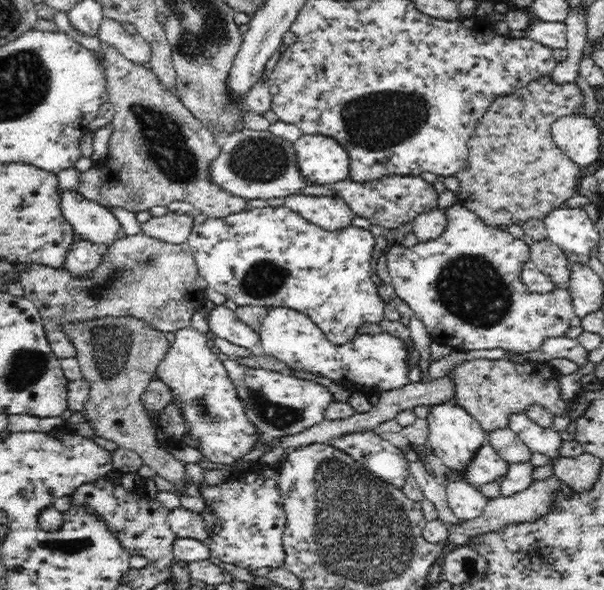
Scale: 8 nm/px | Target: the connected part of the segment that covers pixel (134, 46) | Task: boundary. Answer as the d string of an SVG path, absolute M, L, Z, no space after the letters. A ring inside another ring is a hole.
M104 17L98 30L102 44L112 44L129 61L137 65L150 61L152 45L147 43L141 35L127 32L120 21Z

